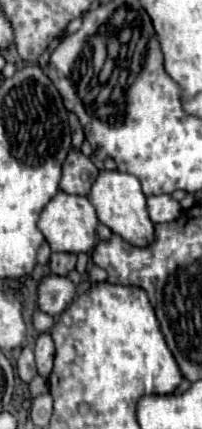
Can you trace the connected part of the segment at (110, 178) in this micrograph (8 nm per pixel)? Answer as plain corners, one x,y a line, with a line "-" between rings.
101,169
91,191
89,191
89,201
93,203
97,217
103,225
107,225
113,233
121,235
127,243
145,247
155,239
153,223
149,221
147,205
145,205
145,195
141,191
141,183
137,177
121,171
107,171

